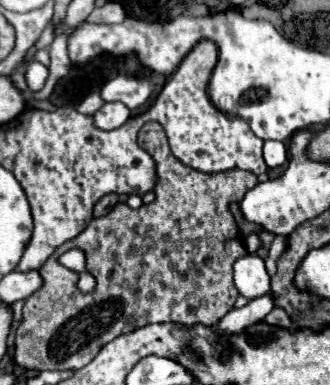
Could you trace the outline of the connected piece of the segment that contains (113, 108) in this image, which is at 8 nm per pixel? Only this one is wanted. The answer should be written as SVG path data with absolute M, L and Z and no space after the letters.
M104 103L94 115L94 125L102 131L112 131L130 119L130 109L124 103Z

